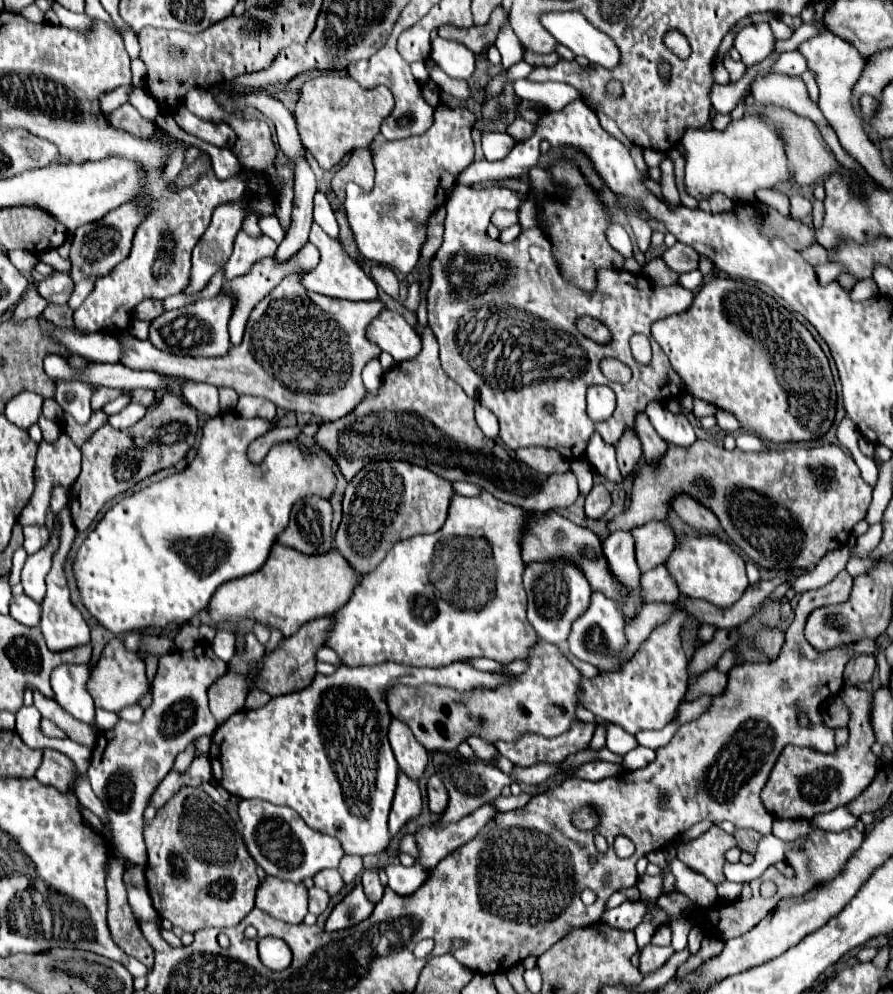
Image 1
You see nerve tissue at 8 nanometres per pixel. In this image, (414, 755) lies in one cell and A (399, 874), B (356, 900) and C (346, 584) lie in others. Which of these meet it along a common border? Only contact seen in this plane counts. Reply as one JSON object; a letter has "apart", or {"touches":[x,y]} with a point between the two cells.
{"A":"apart","B":"apart","C":"apart"}

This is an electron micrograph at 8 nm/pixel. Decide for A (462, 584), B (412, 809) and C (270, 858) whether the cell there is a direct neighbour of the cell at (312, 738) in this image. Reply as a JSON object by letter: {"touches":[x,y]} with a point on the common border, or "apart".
{"A":{"touches":[403,664]},"B":{"touches":[390,805]},"C":{"touches":[301,818]}}

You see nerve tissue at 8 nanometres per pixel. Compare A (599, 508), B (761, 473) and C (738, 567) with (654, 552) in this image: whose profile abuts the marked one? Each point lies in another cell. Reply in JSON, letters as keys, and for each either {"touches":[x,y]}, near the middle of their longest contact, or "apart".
{"A":"apart","B":{"touches":[646,523]},"C":{"touches":[670,552]}}

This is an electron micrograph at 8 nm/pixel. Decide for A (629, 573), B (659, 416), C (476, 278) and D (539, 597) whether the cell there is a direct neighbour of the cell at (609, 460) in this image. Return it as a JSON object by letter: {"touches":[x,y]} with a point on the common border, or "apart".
{"A":"apart","B":"apart","C":{"touches":[600,437]},"D":"apart"}

